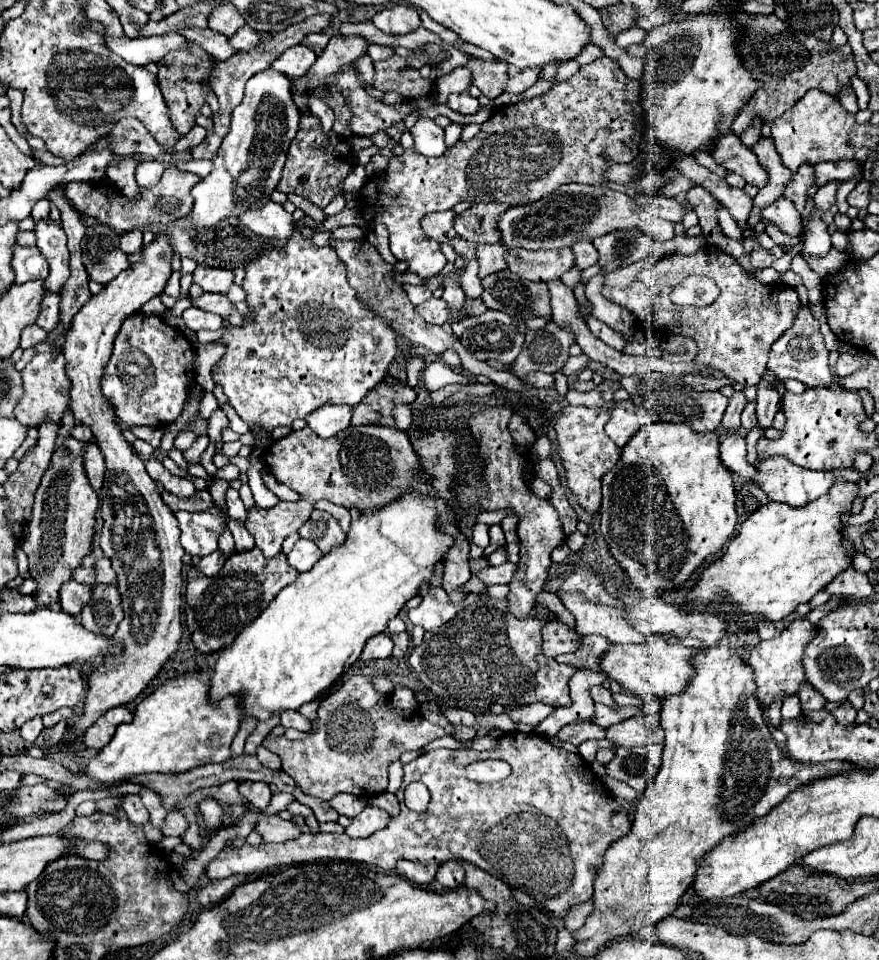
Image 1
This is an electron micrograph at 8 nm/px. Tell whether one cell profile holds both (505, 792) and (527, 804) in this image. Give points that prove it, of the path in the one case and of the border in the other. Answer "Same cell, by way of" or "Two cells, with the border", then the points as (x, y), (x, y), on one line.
Same cell, by way of (518, 793)

